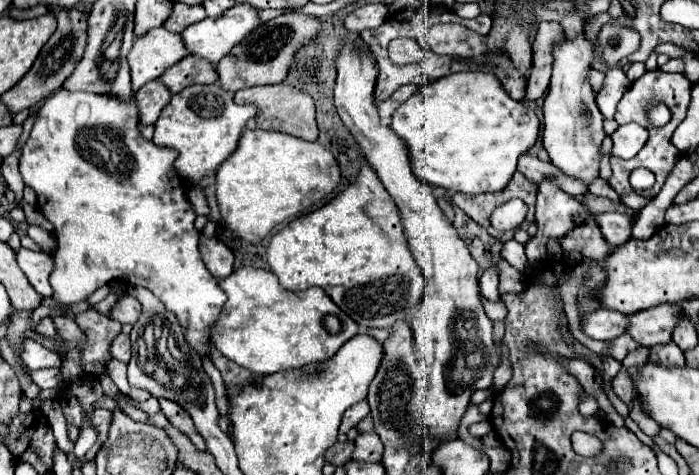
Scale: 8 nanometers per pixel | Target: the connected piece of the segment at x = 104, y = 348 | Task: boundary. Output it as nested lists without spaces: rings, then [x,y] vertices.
[[[95,309],[79,315],[75,321],[87,335],[87,347],[83,351],[83,369],[85,373],[89,373],[93,361],[105,363],[111,357],[109,343],[121,333],[121,323],[97,313]]]

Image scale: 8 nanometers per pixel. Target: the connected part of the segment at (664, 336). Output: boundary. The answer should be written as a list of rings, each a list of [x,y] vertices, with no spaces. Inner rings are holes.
[[[663,303],[657,307],[627,315],[625,333],[631,335],[631,339],[643,347],[667,343],[671,339],[671,331],[677,325],[679,317],[681,317],[679,305]]]

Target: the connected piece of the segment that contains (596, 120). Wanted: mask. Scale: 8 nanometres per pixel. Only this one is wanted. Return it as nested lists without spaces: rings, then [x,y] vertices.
[[[579,35],[575,41],[565,39],[555,47],[553,77],[549,85],[549,95],[545,97],[545,127],[543,127],[543,145],[549,153],[549,159],[563,173],[585,181],[587,185],[599,175],[599,147],[605,137],[603,115],[599,113],[593,101],[593,89],[587,81],[591,71],[593,45]]]

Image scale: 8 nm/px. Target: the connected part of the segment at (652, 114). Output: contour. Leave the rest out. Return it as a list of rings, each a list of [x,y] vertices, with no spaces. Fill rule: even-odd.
[[[663,103],[663,105],[651,105],[649,107],[649,111],[647,111],[647,117],[649,117],[649,121],[655,125],[655,127],[661,127],[661,125],[665,125],[669,119],[671,119],[671,111],[669,111],[669,107]]]

